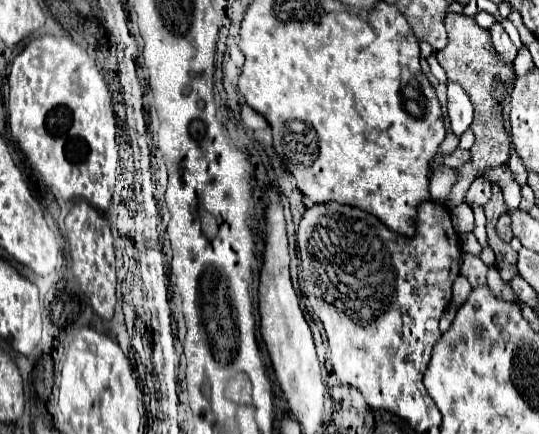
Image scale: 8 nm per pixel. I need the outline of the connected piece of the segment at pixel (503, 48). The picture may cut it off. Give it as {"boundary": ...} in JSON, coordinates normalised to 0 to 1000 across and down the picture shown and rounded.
{"boundary":[[[918,48],[915,62],[911,62],[907,71],[911,71],[915,104],[918,104],[918,113],[922,113],[926,131],[929,131],[929,141],[937,141],[937,145],[952,145],[952,131],[959,127],[959,113],[955,113],[948,85],[941,81],[941,71],[933,67],[929,48]]]}

